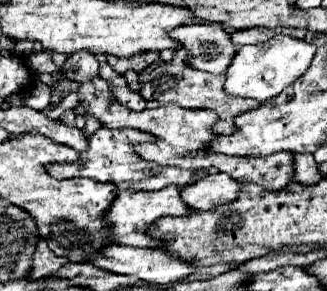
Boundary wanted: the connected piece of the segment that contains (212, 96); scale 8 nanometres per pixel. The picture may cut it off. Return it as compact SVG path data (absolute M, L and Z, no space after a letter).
M158 60L150 68L140 72L140 96L144 100L158 100L160 104L178 102L182 108L190 108L190 110L210 108L218 114L218 122L212 130L218 134L230 134L230 132L234 132L234 116L238 116L250 108L256 108L260 102L226 96L226 92L222 92L222 80L224 80L224 76L210 76L206 72L192 70L184 64L182 66L168 66L168 62Z

